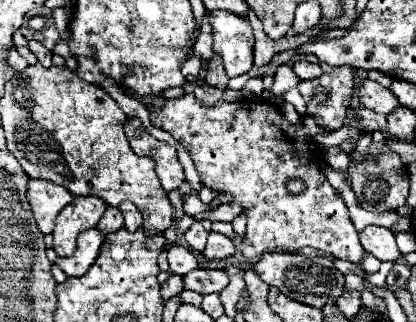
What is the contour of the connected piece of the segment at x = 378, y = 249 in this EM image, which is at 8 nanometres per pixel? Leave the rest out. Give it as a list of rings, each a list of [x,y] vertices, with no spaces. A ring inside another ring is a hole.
[[[366,226],[360,234],[360,244],[362,248],[376,256],[378,260],[386,262],[386,260],[396,260],[400,256],[400,250],[396,248],[396,240],[394,240],[394,232],[382,226]]]

